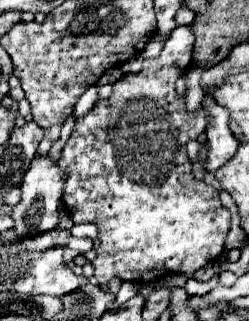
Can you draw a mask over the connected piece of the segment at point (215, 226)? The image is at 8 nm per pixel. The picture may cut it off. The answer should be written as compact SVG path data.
M179 25L175 31L171 31L171 35L169 35L169 39L167 39L161 55L157 59L145 61L143 63L143 69L137 75L123 75L119 81L115 81L113 83L111 97L109 99L99 99L85 117L81 117L81 119L75 121L73 133L71 133L67 145L63 147L63 155L59 159L59 167L67 173L67 177L65 177L65 189L63 189L63 205L65 205L69 217L75 223L93 223L99 229L99 249L97 249L97 257L93 261L95 277L97 277L99 285L109 283L113 277L119 277L123 281L135 281L135 283L151 283L155 279L161 279L161 277L167 277L167 275L173 275L173 273L179 273L179 275L185 275L185 277L193 277L193 273L199 267L205 267L207 263L217 261L221 257L223 249L225 249L225 239L227 239L229 221L231 221L229 209L225 209L221 205L219 195L217 195L217 191L211 185L207 185L203 181L197 181L193 177L193 171L191 171L193 163L191 163L191 159L185 153L187 141L197 139L205 131L205 123L207 121L205 121L203 111L197 111L195 115L189 115L185 111L185 99L175 93L175 79L191 65L193 43L195 43L195 39L193 39L191 25Z

